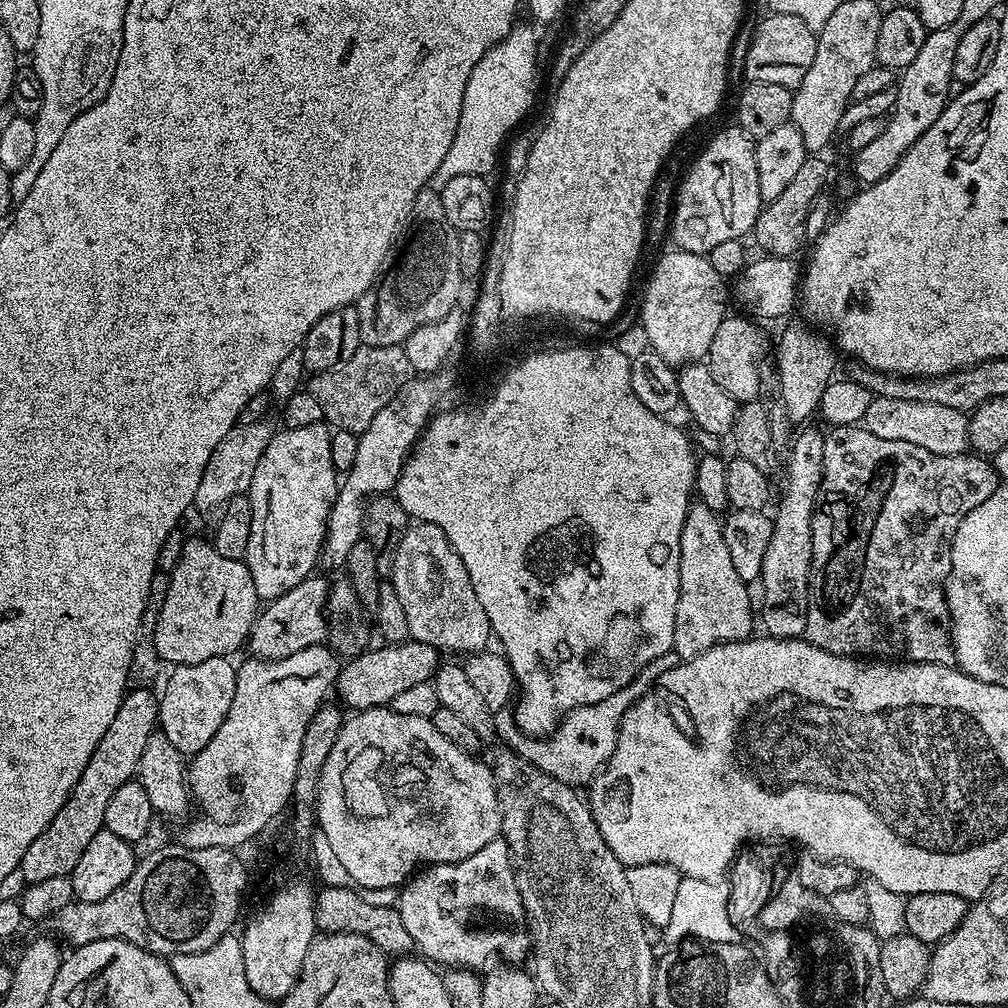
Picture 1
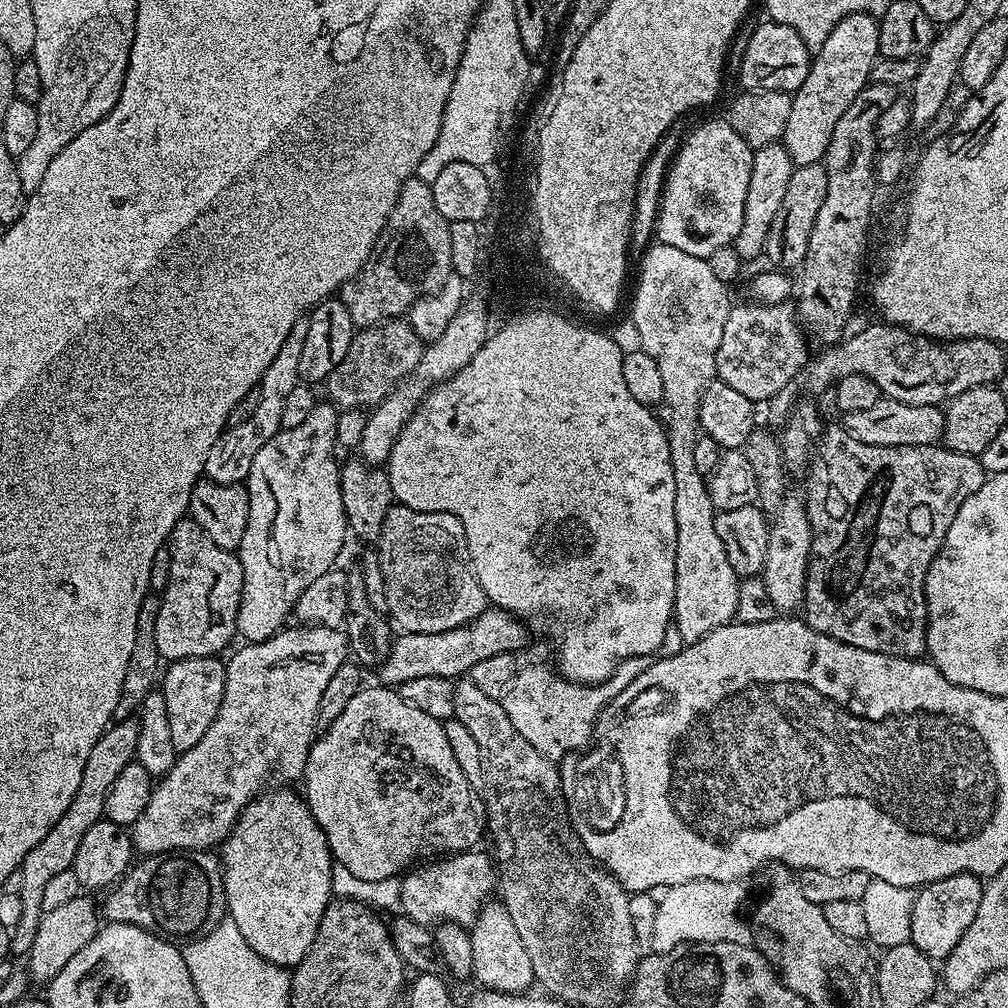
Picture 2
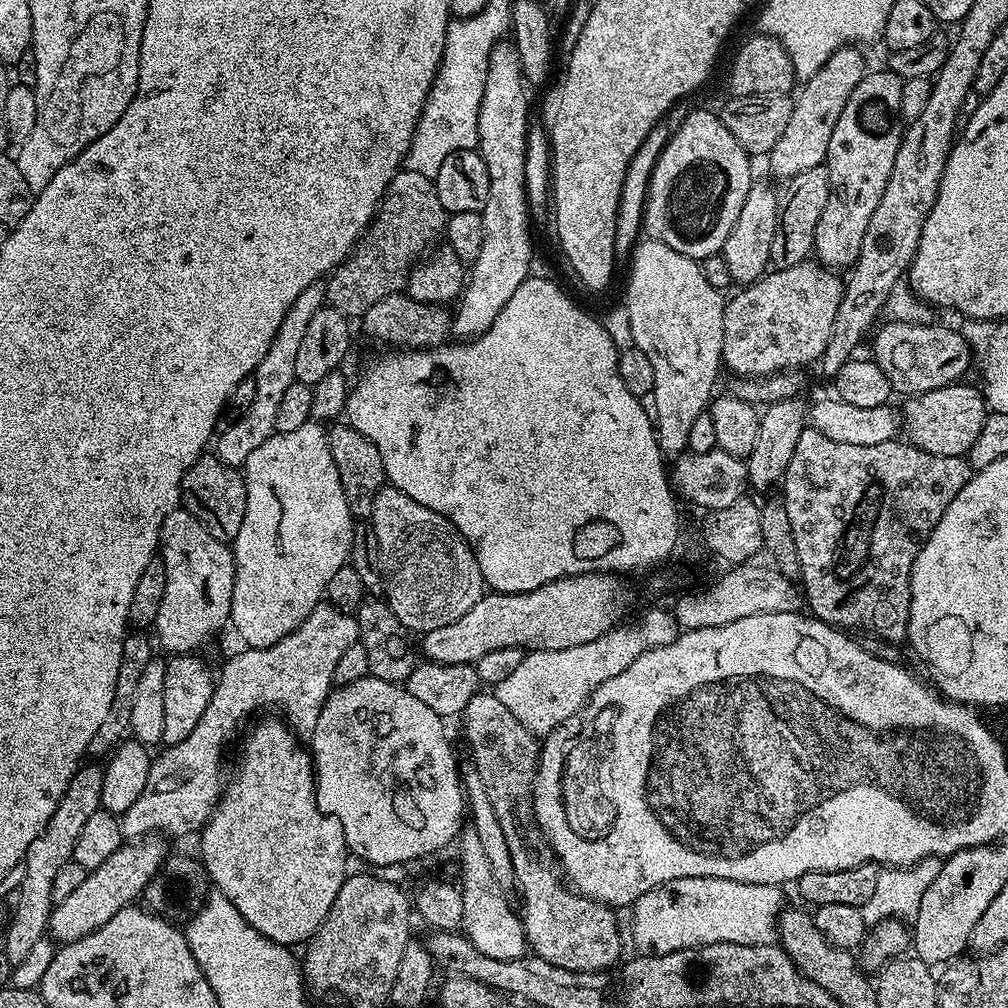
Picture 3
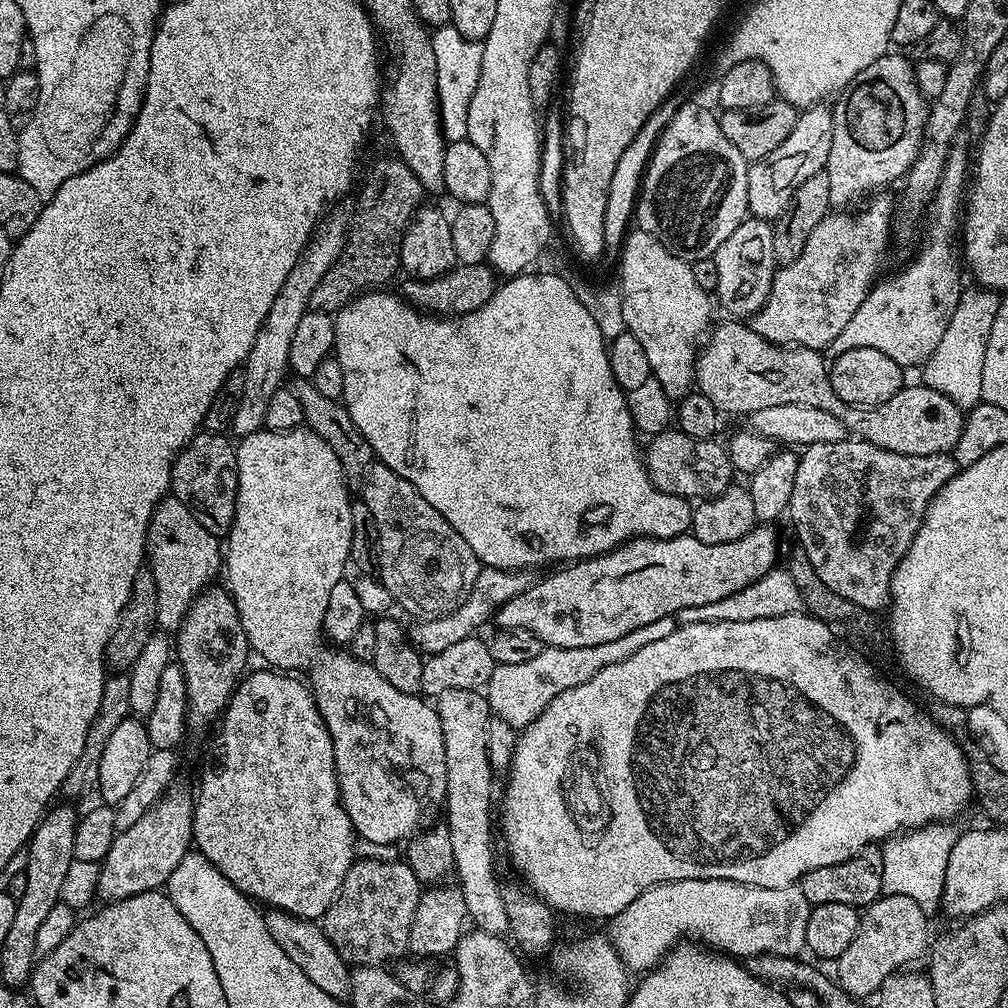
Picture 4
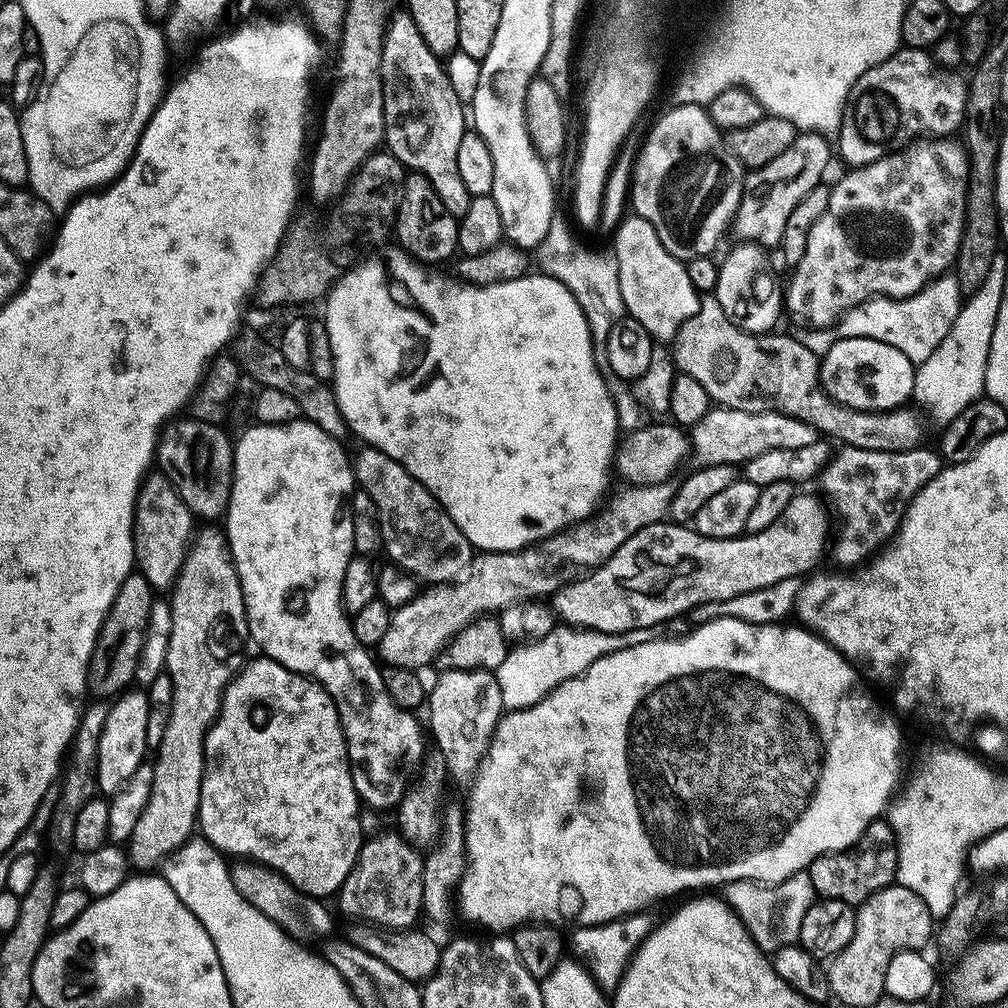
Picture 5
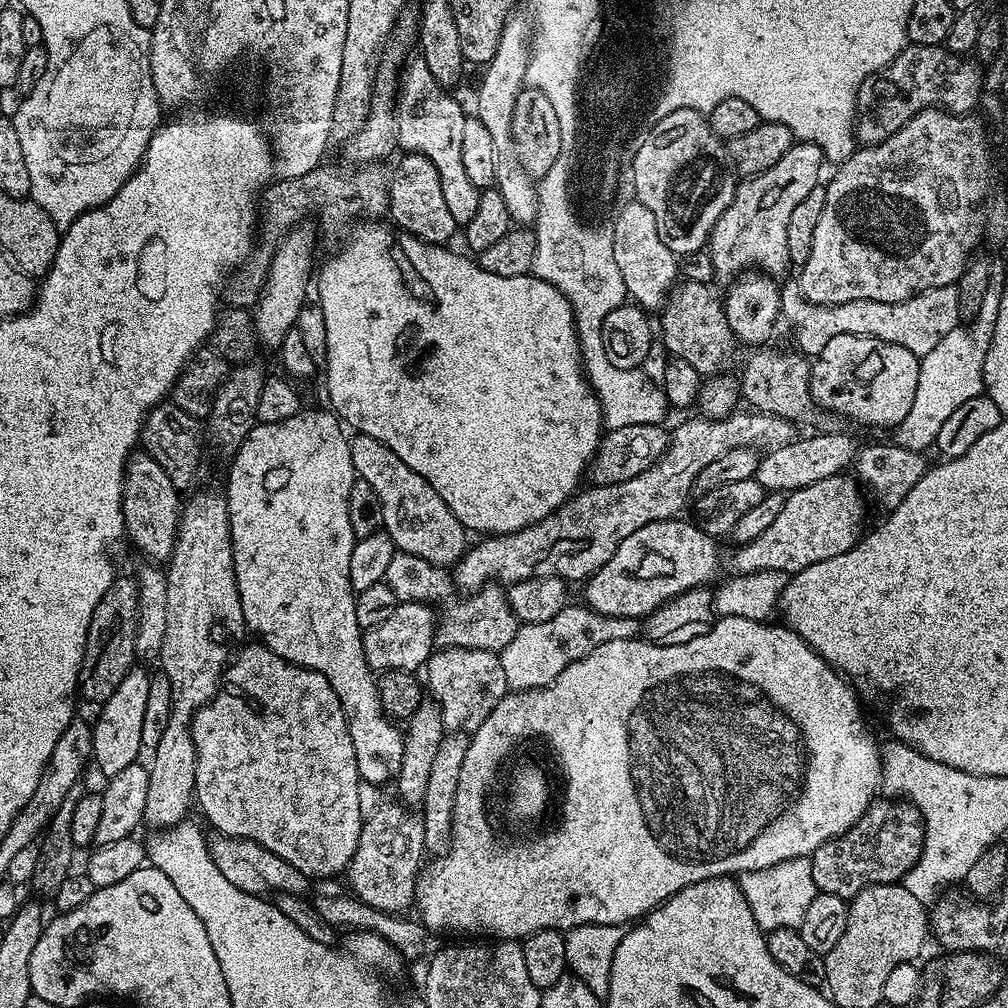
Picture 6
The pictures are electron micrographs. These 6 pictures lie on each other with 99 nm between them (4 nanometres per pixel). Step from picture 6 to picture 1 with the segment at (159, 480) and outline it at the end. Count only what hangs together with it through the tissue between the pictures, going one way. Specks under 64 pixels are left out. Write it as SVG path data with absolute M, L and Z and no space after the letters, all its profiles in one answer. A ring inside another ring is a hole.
M185 539L182 558L178 558L178 566L174 566L170 573L170 590L166 590L166 602L162 602L162 610L158 614L154 637L156 649L161 661L168 666L206 662L206 658L219 656L231 657L232 652L245 647L257 615L258 597L254 590L254 578L250 578L247 563L218 554L216 547L207 539Z

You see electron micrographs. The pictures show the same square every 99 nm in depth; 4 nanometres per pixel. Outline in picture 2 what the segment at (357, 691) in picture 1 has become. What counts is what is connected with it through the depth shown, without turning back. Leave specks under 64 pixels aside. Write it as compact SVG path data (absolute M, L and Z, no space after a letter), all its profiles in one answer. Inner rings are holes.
M485 607L469 624L445 632L404 632L392 642L388 657L379 665L379 683L384 686L398 686L410 682L410 678L453 678L463 677L474 666L494 654L519 653L519 648L528 640L524 629L525 621L503 608Z

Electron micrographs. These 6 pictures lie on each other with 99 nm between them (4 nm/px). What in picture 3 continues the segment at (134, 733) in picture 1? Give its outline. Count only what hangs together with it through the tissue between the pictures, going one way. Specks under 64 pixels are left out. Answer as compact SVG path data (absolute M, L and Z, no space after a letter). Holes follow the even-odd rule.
M88 763L76 771L66 794L62 794L62 802L58 802L58 810L54 810L42 834L38 834L38 838L30 842L30 850L26 850L24 855L26 878L22 878L22 886L16 889L18 902L11 909L12 921L8 924L8 933L5 934L4 944L2 944L2 951L7 954L12 965L22 962L26 958L26 953L40 940L45 939L48 920L52 917L54 907L52 899L54 877L57 876L58 870L62 870L62 866L66 866L66 862L72 859L72 851L78 843L78 833L86 827L87 820L95 812L101 811L104 769L99 763Z

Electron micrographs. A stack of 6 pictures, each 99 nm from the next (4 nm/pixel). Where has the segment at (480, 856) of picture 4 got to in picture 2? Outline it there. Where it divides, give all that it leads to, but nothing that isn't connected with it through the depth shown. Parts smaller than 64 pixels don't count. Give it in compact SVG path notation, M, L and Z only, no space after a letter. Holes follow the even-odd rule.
M492 898L481 907L476 921L470 925L472 938L472 953L474 954L474 966L472 975L475 983L481 989L490 992L510 992L524 994L533 987L536 975L534 966L530 966L530 958L526 955L526 946L522 946L522 937L518 929L514 927L514 921L510 918L510 910L499 899Z

